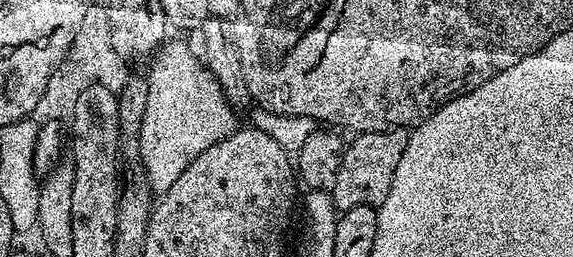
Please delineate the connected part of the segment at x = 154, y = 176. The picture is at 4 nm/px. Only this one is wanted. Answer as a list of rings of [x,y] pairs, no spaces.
[[[174,42],[170,46],[159,48],[152,56],[153,62],[154,65],[148,71],[148,106],[144,109],[144,122],[138,135],[138,155],[140,165],[146,171],[145,183],[155,193],[161,194],[169,190],[172,182],[176,182],[184,170],[188,170],[188,162],[192,162],[192,158],[204,154],[208,146],[216,146],[216,142],[236,131],[236,108],[226,100],[217,78],[200,59],[199,53],[194,53],[188,45]]]

